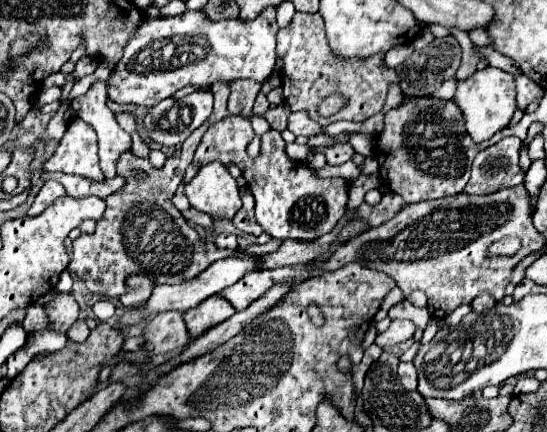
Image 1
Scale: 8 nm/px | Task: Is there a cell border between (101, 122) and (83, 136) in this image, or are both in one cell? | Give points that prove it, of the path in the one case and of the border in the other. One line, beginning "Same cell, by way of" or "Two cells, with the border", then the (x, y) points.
Two cells, with the border (78, 117), (90, 124), (91, 129), (97, 134), (99, 165), (105, 179)

